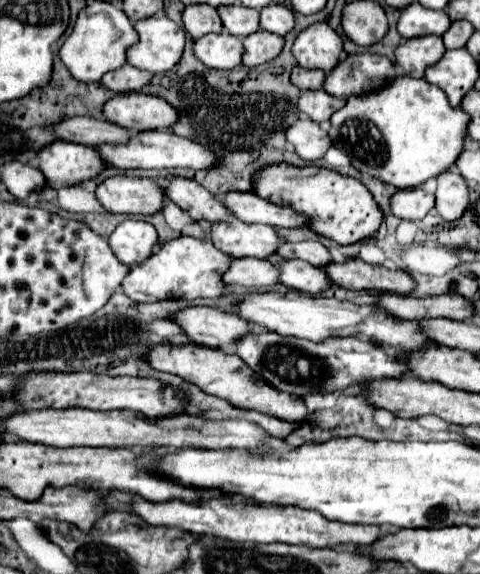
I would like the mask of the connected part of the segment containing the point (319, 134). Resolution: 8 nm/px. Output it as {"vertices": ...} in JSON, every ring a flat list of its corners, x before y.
{"vertices":[[298,119,292,127,288,127,286,139,304,161,316,161,332,147,330,135,312,119]]}

